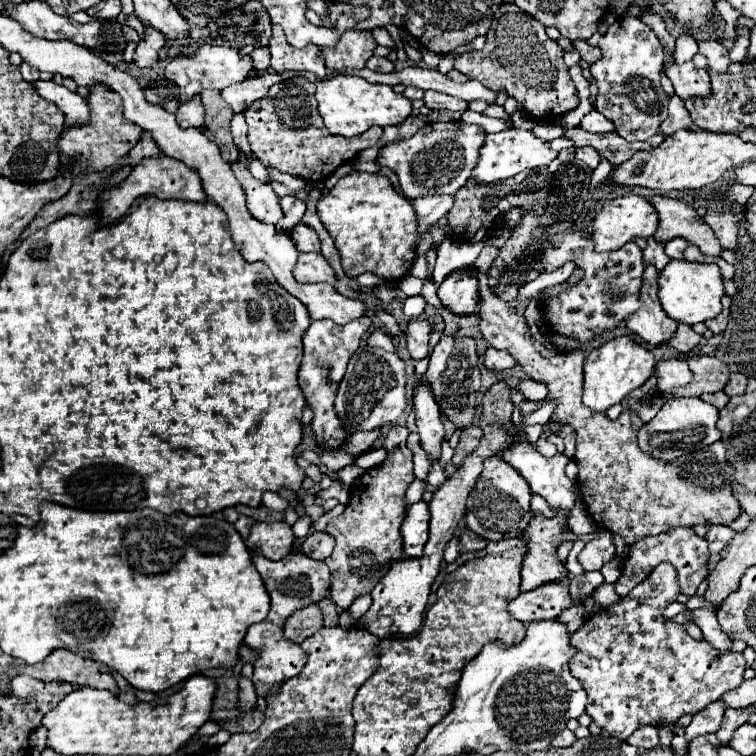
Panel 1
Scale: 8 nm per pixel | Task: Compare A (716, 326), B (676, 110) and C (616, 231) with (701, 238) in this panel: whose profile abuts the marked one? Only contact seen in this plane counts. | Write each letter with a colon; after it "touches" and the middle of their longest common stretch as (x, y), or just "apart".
A: apart
B: apart
C: touches (656, 213)

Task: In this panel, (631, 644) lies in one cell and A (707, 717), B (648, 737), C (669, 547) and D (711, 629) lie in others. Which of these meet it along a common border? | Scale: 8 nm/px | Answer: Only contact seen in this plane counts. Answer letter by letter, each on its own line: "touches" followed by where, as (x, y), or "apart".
A: touches (706, 706)
B: touches (640, 726)
C: touches (651, 571)
D: touches (714, 646)

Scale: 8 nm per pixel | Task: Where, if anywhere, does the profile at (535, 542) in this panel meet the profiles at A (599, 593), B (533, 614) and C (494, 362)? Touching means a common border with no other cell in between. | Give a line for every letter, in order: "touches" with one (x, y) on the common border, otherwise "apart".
A: apart
B: touches (543, 583)
C: apart

